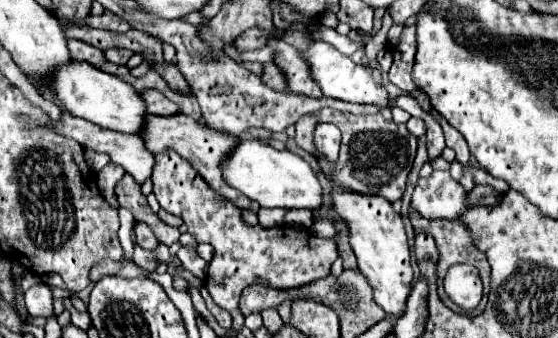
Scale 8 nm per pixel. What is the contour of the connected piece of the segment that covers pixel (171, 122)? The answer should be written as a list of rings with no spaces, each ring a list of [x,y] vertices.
[[[183,113],[173,115],[173,117],[155,117],[155,115],[149,115],[149,119],[145,123],[145,133],[141,137],[143,137],[147,149],[153,151],[153,153],[161,153],[165,147],[177,151],[181,157],[185,157],[199,171],[199,175],[203,175],[203,179],[213,189],[217,189],[227,201],[233,201],[239,209],[251,209],[255,213],[259,211],[257,203],[243,201],[243,195],[239,191],[233,191],[233,187],[229,187],[225,183],[223,175],[221,175],[221,163],[223,163],[223,159],[229,157],[229,151],[233,151],[233,147],[237,145],[237,141],[241,141],[239,137],[225,135],[225,131],[223,133],[221,131],[213,131],[207,125],[201,125],[199,121],[195,121],[193,117],[187,117]]]

